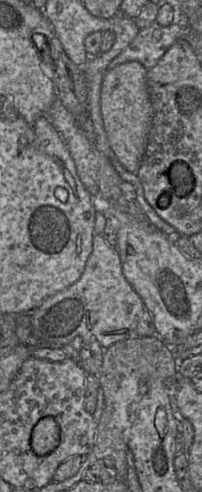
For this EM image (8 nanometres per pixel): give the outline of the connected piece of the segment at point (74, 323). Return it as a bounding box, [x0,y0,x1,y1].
[29,234,145,352]

